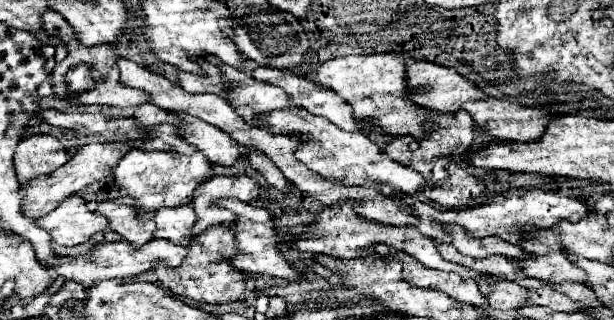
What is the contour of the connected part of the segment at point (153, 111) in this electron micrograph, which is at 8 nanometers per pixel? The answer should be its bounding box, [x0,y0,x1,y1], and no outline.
[134,103,178,127]

